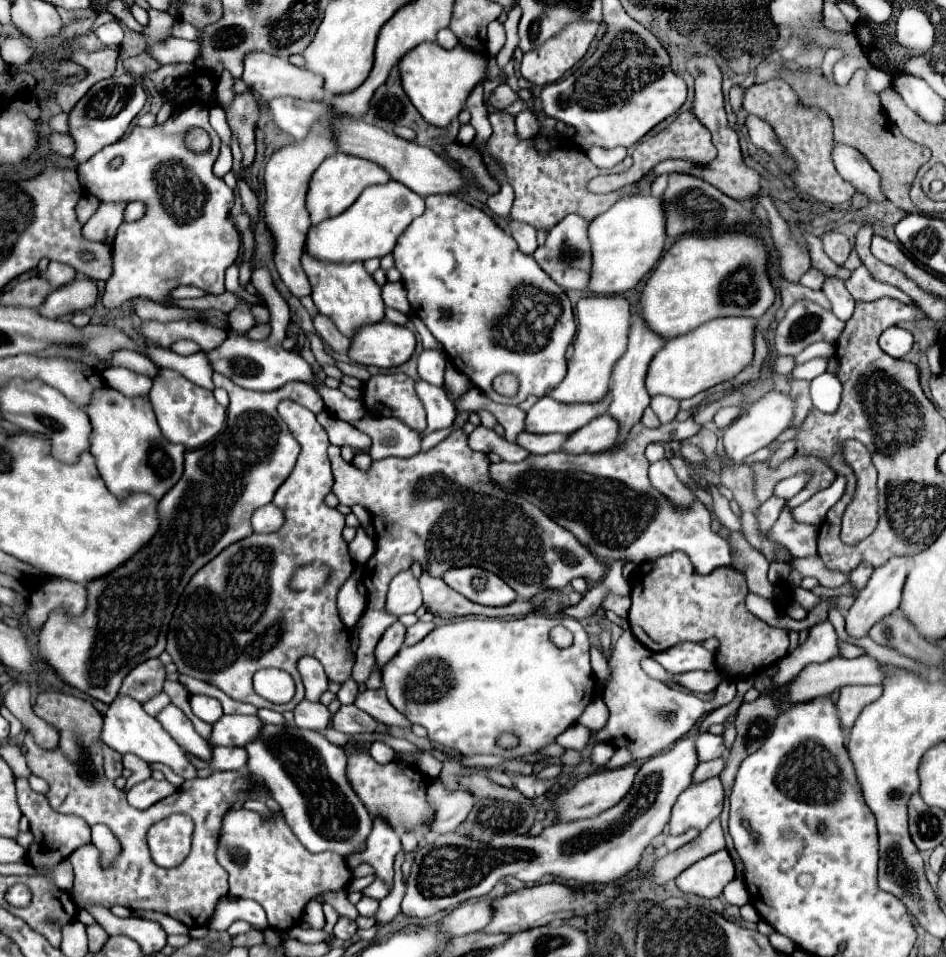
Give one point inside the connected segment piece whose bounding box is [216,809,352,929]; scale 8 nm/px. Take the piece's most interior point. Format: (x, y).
(265, 861)

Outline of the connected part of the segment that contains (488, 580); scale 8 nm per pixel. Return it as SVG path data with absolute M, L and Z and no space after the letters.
M462 567L448 571L448 575L444 575L444 581L454 591L480 605L504 607L516 601L516 591L512 591L498 575L480 571L480 567Z

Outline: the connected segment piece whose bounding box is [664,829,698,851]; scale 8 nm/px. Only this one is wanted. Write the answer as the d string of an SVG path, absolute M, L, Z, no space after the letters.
M692 829L692 831L686 831L684 835L680 835L680 837L666 837L666 841L664 841L664 845L666 845L666 849L668 851L674 851L674 849L678 849L678 847L682 847L682 845L686 845L686 843L690 843L692 839L696 839L698 837L698 831L696 829Z

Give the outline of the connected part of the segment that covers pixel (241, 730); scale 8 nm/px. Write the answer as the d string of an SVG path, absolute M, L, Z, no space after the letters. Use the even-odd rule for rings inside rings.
M224 715L212 725L212 745L234 745L244 747L258 739L260 729L266 723L258 715Z

